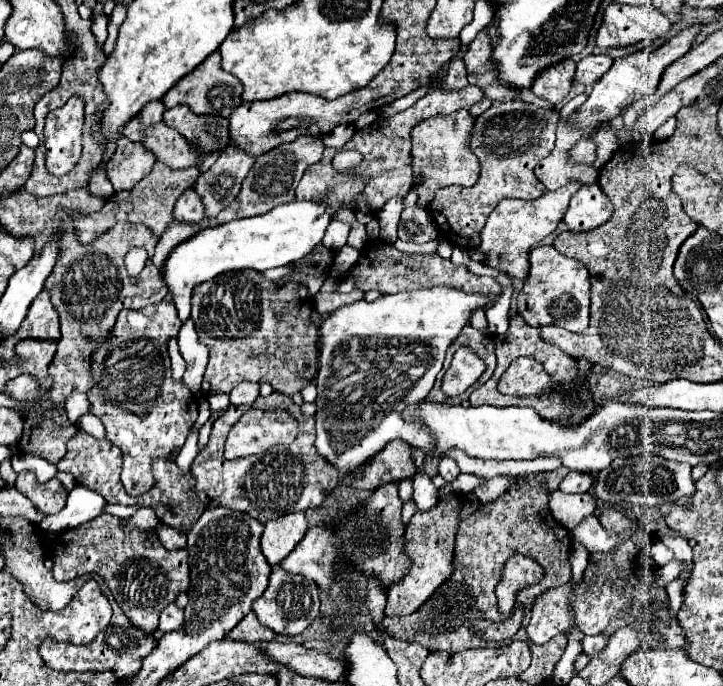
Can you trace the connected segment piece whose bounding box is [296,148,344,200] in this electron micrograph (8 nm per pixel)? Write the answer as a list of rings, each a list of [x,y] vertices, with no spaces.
[[[326,148],[320,162],[316,162],[312,168],[308,168],[300,180],[300,186],[296,188],[298,200],[316,200],[320,198],[330,184],[334,184],[334,178],[342,180],[344,174],[336,172],[332,168],[332,158],[336,156],[334,148]]]

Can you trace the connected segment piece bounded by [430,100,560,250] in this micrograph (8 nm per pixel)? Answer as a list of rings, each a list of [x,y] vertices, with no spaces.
[[[524,100],[498,102],[476,118],[470,150],[478,156],[482,172],[474,186],[446,186],[440,188],[432,200],[432,216],[438,224],[440,236],[454,246],[472,250],[480,246],[480,232],[502,196],[518,200],[534,200],[544,194],[544,184],[536,178],[536,164],[554,150],[558,112],[554,108],[538,108]]]

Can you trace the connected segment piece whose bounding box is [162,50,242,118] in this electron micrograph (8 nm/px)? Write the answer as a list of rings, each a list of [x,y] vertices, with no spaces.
[[[216,50],[198,68],[194,68],[190,74],[186,74],[182,80],[178,80],[178,84],[174,84],[174,88],[170,92],[166,92],[166,96],[162,96],[162,104],[166,108],[186,104],[186,106],[190,106],[190,110],[194,114],[218,114],[218,116],[228,118],[232,114],[232,110],[242,104],[242,84],[234,76],[230,76],[228,72],[222,70],[220,52]]]

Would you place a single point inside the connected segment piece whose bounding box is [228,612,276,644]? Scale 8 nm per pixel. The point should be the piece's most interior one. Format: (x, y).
(248, 629)

